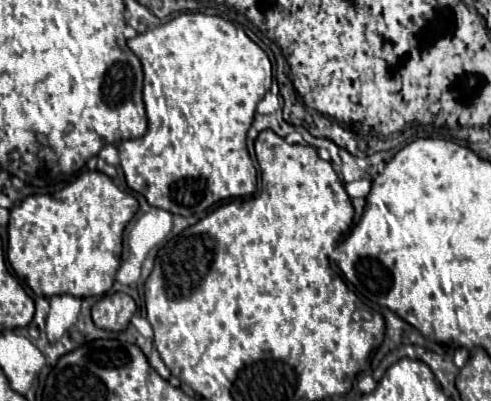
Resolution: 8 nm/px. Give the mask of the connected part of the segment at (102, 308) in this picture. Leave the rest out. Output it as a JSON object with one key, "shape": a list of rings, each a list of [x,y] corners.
{"shape":[[[107,293],[93,305],[91,315],[93,323],[101,329],[123,331],[135,309],[135,301],[127,293]]]}

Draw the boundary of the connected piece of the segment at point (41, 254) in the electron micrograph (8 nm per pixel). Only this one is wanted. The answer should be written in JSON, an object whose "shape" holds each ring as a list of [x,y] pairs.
{"shape":[[[85,171],[73,183],[51,195],[29,195],[19,207],[11,209],[11,219],[7,225],[9,245],[7,257],[19,279],[23,279],[35,295],[73,295],[73,297],[93,297],[103,295],[111,289],[115,281],[115,271],[121,261],[121,237],[129,219],[137,213],[137,199],[121,191],[105,173]]]}

